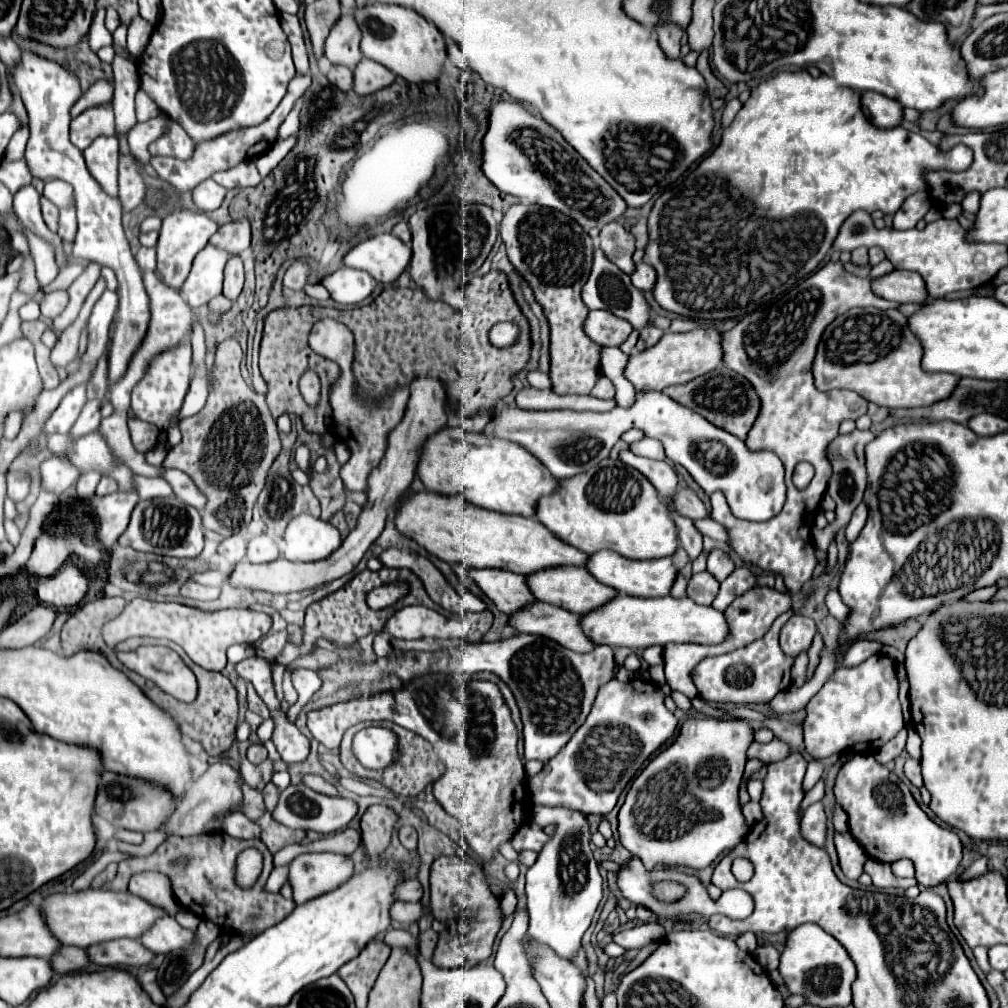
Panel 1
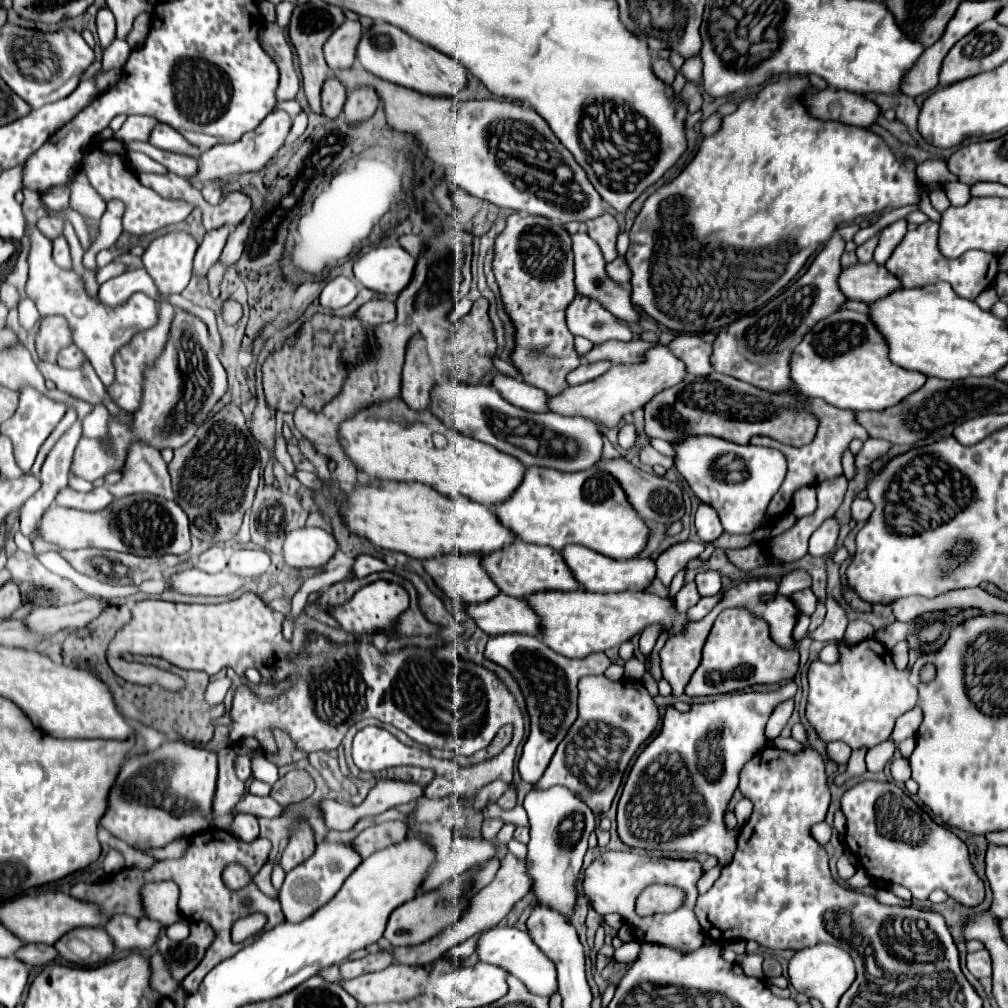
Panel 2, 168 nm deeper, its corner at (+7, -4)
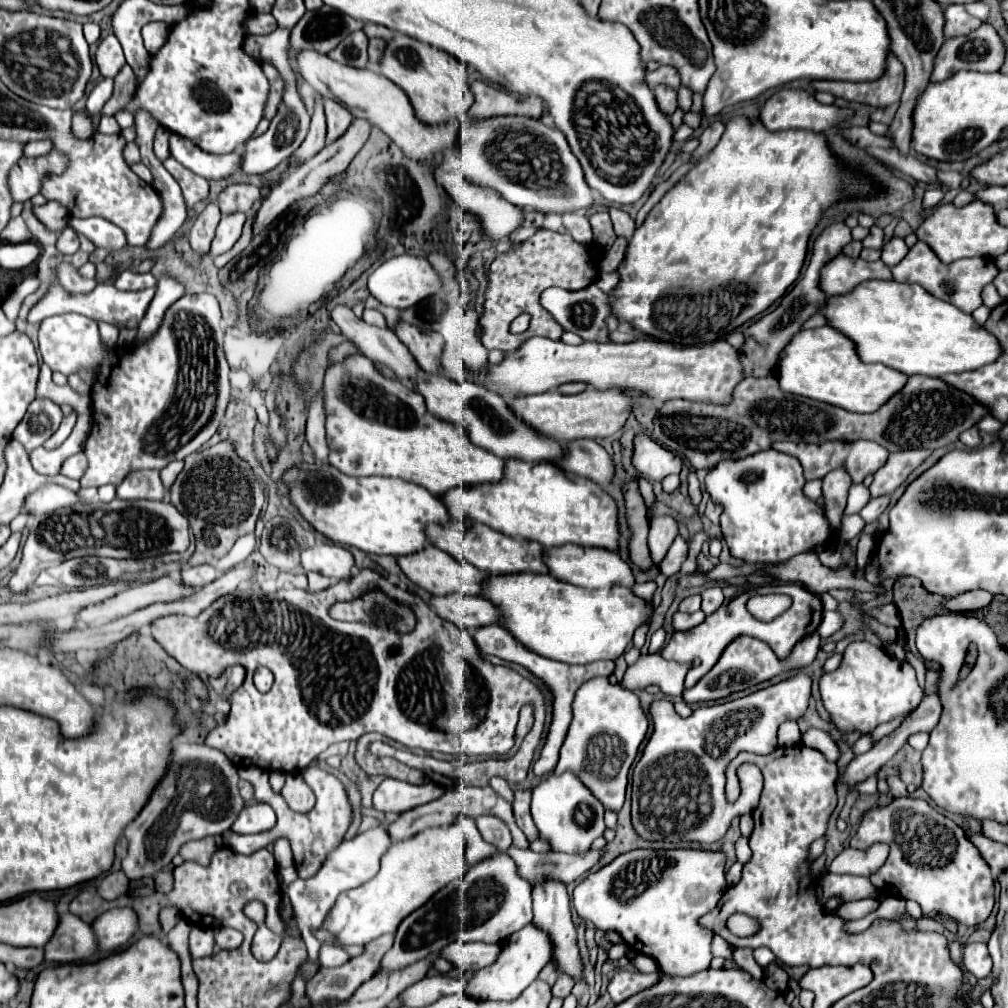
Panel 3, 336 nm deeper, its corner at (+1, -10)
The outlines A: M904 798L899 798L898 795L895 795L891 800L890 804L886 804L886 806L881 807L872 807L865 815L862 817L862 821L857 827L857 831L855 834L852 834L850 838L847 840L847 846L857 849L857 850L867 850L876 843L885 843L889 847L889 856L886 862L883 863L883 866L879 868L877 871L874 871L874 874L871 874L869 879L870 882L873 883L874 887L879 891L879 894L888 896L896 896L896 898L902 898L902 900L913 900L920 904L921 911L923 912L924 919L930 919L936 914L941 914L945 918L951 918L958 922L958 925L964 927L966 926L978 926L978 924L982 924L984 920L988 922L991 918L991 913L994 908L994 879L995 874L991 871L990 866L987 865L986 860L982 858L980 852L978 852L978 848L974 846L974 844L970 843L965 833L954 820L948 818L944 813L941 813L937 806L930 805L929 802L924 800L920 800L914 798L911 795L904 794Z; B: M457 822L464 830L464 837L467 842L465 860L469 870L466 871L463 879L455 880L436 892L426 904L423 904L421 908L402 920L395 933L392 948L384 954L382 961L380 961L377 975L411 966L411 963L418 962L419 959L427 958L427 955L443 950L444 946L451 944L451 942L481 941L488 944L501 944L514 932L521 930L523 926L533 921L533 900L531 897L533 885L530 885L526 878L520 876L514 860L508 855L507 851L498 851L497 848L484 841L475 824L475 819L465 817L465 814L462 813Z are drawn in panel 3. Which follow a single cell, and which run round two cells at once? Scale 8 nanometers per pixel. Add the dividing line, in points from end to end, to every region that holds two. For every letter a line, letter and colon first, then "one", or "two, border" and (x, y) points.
A: one
B: two, border (498, 851), (484, 857), (469, 867)

